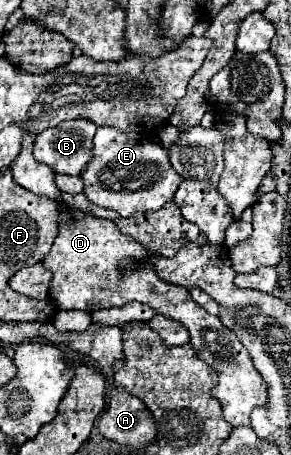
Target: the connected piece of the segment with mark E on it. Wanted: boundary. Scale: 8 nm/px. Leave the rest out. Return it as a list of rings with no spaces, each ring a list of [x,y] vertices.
[[[100,127],[94,137],[92,159],[82,173],[86,197],[100,207],[118,211],[128,217],[136,211],[158,211],[164,203],[172,201],[182,177],[172,169],[168,151],[162,149],[156,137],[140,133],[124,133],[110,127]]]

